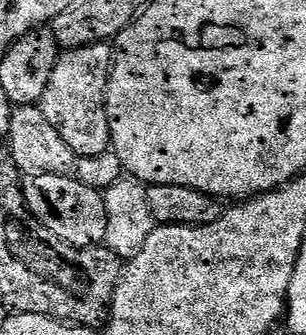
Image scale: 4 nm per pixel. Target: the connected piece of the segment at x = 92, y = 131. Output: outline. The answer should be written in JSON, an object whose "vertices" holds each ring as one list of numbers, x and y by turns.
{"vertices":[[104,42,62,50,41,100,42,115,60,136,64,136,64,144,68,144,78,158,100,156,111,149,112,131,106,96,110,91,110,73,114,71,115,57,115,47]]}

